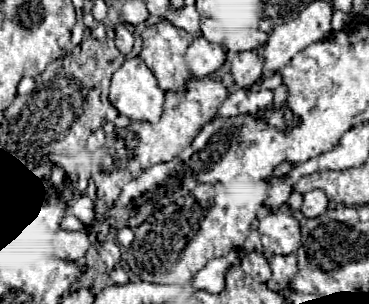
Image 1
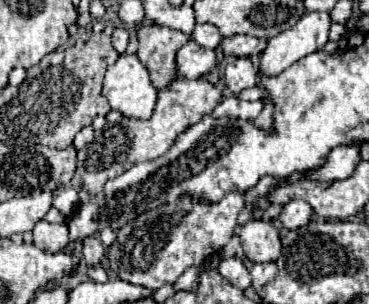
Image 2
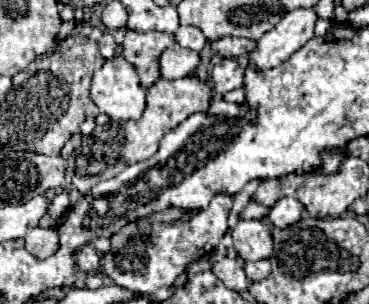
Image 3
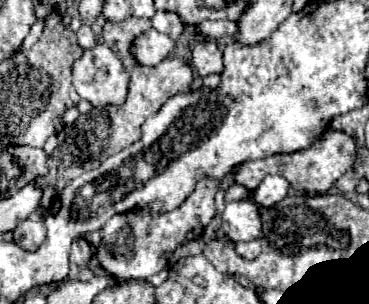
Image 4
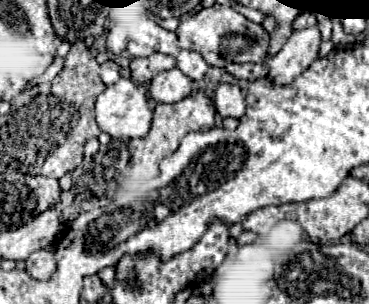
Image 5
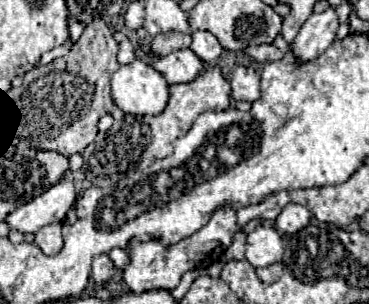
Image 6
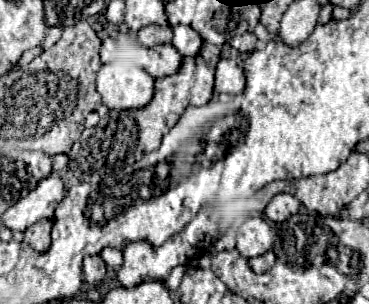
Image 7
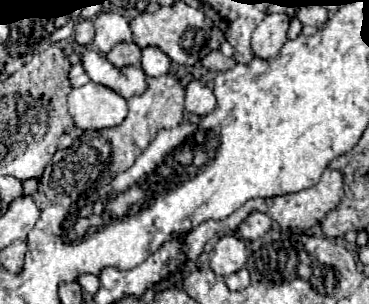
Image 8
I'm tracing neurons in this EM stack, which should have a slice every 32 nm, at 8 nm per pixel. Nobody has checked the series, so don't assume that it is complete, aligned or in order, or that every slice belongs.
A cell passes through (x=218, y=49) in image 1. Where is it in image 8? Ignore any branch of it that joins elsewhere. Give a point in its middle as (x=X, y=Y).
(x=129, y=82)

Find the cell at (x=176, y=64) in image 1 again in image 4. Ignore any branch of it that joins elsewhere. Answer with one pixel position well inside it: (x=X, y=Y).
(x=118, y=36)

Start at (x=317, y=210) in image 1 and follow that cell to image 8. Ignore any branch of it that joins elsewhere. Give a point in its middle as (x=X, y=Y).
(x=256, y=225)

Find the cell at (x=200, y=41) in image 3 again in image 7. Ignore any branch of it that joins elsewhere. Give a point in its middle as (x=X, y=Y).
(x=188, y=41)

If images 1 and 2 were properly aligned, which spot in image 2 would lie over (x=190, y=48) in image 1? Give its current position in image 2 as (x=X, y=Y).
(x=185, y=51)

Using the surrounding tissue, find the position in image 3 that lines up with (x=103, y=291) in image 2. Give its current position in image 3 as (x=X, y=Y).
(x=97, y=296)

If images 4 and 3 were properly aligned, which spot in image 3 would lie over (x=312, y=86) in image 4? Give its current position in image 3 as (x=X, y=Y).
(x=331, y=109)

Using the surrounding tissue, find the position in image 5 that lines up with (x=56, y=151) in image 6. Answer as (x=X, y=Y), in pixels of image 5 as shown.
(x=44, y=175)

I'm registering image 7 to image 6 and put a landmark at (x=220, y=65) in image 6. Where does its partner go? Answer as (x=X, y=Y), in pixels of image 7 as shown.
(x=203, y=58)

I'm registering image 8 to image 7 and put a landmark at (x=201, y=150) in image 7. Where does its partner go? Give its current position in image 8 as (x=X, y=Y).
(x=173, y=171)

